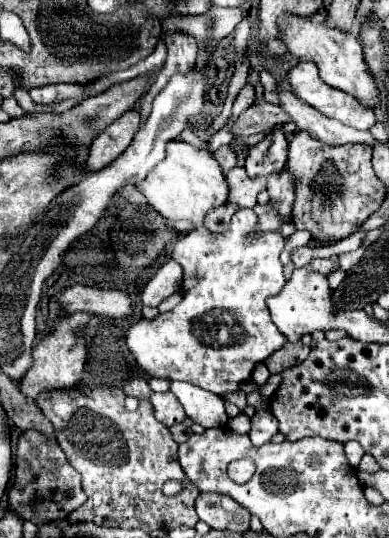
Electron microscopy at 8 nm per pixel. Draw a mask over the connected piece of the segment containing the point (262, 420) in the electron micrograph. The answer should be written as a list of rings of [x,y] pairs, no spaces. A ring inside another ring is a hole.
[[[256,410],[256,414],[250,420],[252,420],[252,428],[250,428],[248,436],[254,446],[262,446],[262,444],[270,442],[270,438],[278,432],[276,418],[268,410]]]

